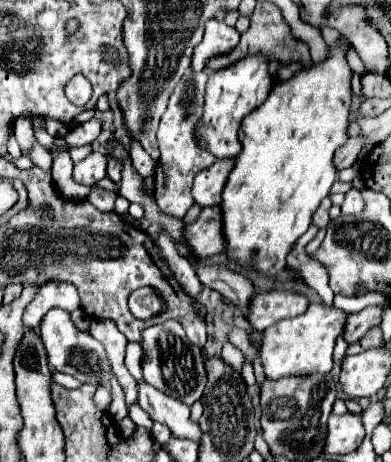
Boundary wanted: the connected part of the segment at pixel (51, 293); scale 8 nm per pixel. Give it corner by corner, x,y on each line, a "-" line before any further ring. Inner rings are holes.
48,282
38,288
38,292
34,294
34,300
26,306
24,324
32,330
38,330
48,310
62,308
66,312
74,312
78,306
80,306
80,298
74,284

